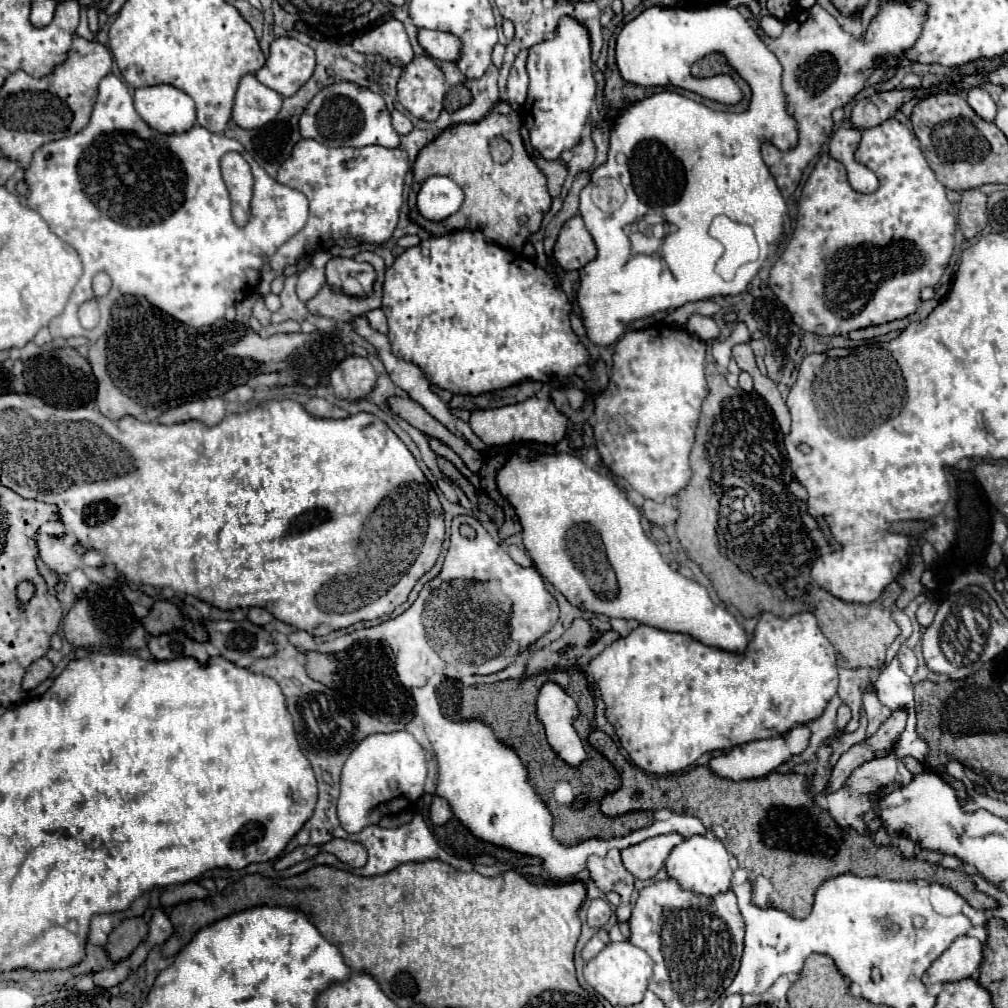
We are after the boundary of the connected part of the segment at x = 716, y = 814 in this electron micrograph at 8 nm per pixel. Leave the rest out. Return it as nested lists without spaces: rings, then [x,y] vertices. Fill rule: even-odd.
[[[591,730],[591,734],[589,734],[589,742],[591,742],[591,746],[593,748],[597,748],[615,768],[617,768],[617,772],[621,774],[621,780],[623,780],[623,784],[621,784],[621,788],[617,790],[617,792],[613,792],[613,794],[607,794],[603,800],[601,800],[601,812],[603,814],[607,814],[607,816],[621,816],[621,814],[625,814],[625,812],[633,812],[633,810],[657,810],[657,808],[669,808],[669,810],[673,810],[673,812],[687,812],[687,814],[693,814],[693,816],[699,816],[701,820],[703,820],[703,824],[705,824],[705,828],[711,828],[713,824],[719,824],[719,826],[723,826],[725,828],[725,832],[727,832],[727,838],[725,838],[725,848],[737,858],[737,862],[739,862],[739,866],[741,868],[745,868],[749,874],[751,874],[751,878],[755,878],[755,876],[767,876],[769,880],[771,880],[771,884],[773,884],[773,892],[771,892],[771,896],[769,896],[769,904],[771,906],[775,906],[775,908],[783,908],[787,914],[791,914],[791,916],[795,916],[795,918],[803,918],[803,916],[807,916],[809,912],[811,912],[811,906],[813,906],[813,896],[815,896],[815,890],[825,882],[825,880],[829,880],[829,878],[833,878],[833,876],[839,876],[839,874],[843,874],[843,872],[855,872],[855,874],[859,874],[859,876],[879,876],[879,878],[887,878],[887,880],[925,880],[925,882],[937,882],[937,884],[943,884],[943,886],[951,886],[957,894],[961,894],[973,908],[981,908],[981,910],[993,910],[993,908],[997,908],[999,906],[999,902],[995,900],[995,898],[991,898],[991,896],[987,896],[985,892],[979,892],[977,888],[975,888],[975,882],[965,874],[965,872],[955,872],[955,870],[949,870],[949,868],[943,868],[943,866],[939,866],[939,864],[931,864],[931,862],[925,862],[925,860],[917,860],[917,858],[905,858],[905,856],[901,856],[897,850],[893,850],[891,846],[875,846],[873,844],[873,840],[871,840],[871,836],[861,836],[857,830],[853,830],[853,828],[841,828],[831,816],[829,816],[829,812],[827,810],[823,810],[823,808],[819,808],[811,798],[809,798],[809,778],[807,776],[803,776],[803,774],[771,774],[771,776],[767,776],[767,778],[755,778],[755,780],[739,780],[739,782],[735,782],[735,780],[727,780],[727,778],[721,778],[721,776],[715,776],[713,772],[711,772],[711,768],[709,766],[697,766],[697,768],[693,768],[691,772],[685,772],[685,774],[675,774],[675,776],[661,776],[661,778],[651,778],[651,776],[647,776],[643,770],[639,770],[639,768],[635,768],[635,766],[631,766],[631,764],[627,764],[627,760],[621,756],[621,752],[619,752],[619,748],[617,748],[617,744],[605,734],[605,732],[601,732],[601,730]],[[775,776],[803,776],[803,806],[797,806],[799,808],[799,812],[791,812],[791,808],[785,808],[785,806],[775,806]]]

